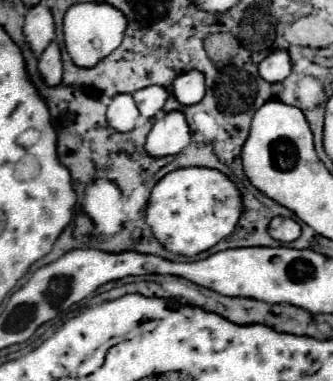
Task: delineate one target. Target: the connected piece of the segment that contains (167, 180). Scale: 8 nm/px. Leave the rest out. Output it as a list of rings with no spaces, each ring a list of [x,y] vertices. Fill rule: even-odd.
[[[183,167],[167,173],[155,183],[147,203],[145,221],[167,251],[193,257],[231,235],[241,213],[241,191],[225,173],[207,167]]]

